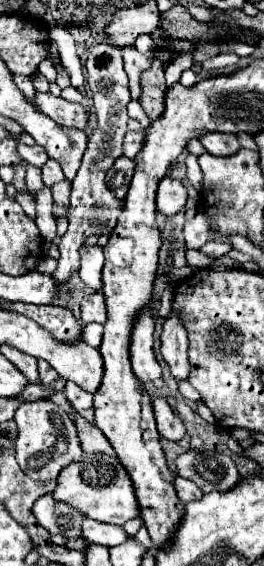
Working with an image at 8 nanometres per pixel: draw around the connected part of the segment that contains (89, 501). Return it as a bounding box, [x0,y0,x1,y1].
[53,454,141,526]

